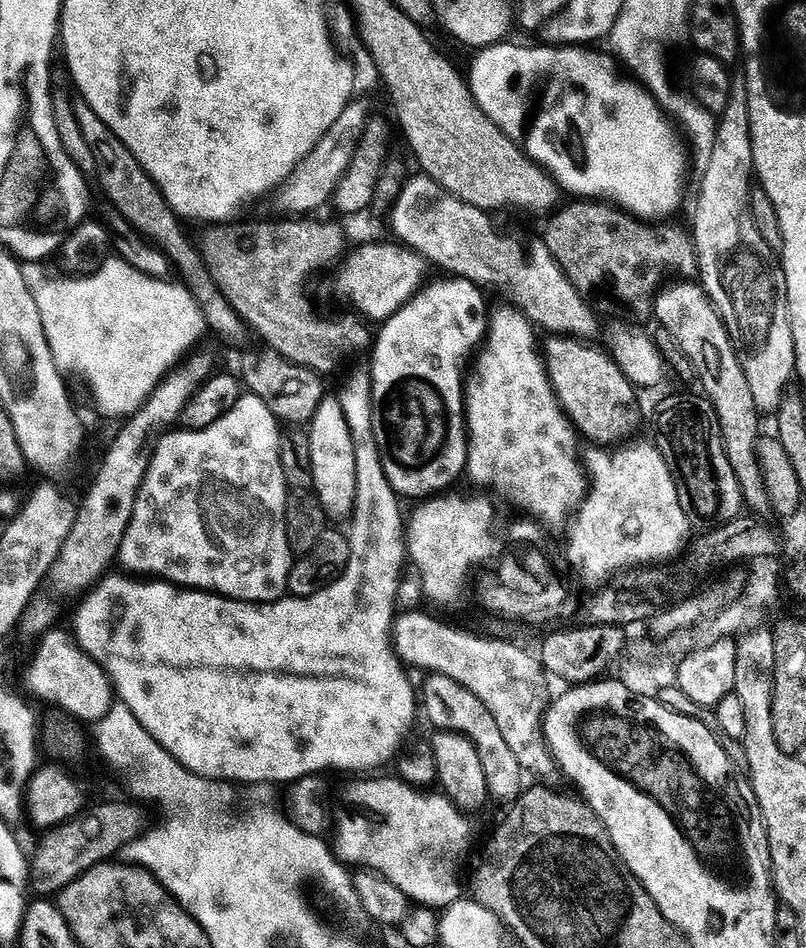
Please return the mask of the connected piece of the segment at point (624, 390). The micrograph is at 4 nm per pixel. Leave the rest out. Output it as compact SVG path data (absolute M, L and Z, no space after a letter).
M552 334L549 339L542 344L542 359L545 369L548 373L548 380L552 383L552 389L556 392L556 397L560 399L560 407L564 409L569 420L581 433L592 439L592 442L612 442L620 432L620 426L628 426L635 422L636 414L634 411L628 411L634 400L636 393L635 386L624 376L619 363L612 360L604 352L599 352L596 348L591 348L591 343L583 340L577 340L574 336L564 336L561 334Z

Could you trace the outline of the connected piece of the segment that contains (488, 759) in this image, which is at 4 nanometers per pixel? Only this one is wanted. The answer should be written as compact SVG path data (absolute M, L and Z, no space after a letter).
M429 675L422 686L422 708L428 723L437 731L462 733L470 738L482 763L483 774L489 785L489 795L505 804L515 803L524 782L524 771L510 747L504 741L498 726L480 700L458 683L439 675Z

